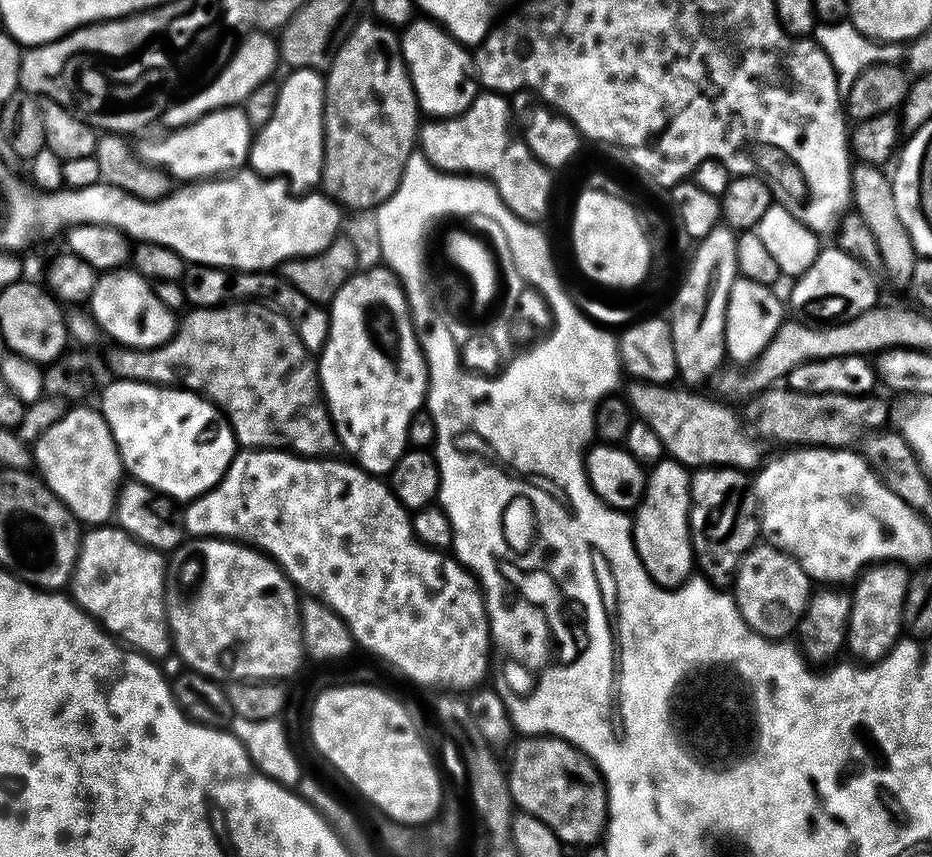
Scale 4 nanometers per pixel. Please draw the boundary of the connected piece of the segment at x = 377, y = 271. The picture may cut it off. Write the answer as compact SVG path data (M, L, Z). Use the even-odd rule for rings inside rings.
M379 267L357 271L330 301L330 334L318 353L318 388L328 413L332 415L337 441L349 452L347 455L364 471L383 477L391 473L398 458L402 458L409 447L408 431L412 428L412 419L419 408L421 411L425 407L430 385L428 364L420 351L420 341L412 344L412 338L418 332L412 327L404 287L391 268ZM372 312L380 312L380 324L368 332L364 320L368 320Z

